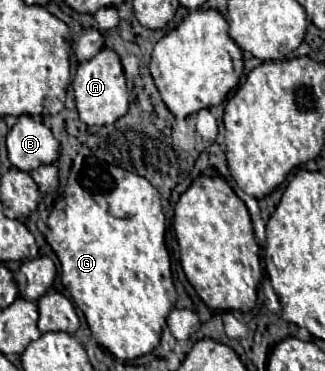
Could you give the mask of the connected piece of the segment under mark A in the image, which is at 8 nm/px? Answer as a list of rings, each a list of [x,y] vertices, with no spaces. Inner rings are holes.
[[[101,48],[97,56],[79,64],[75,78],[73,78],[73,90],[75,90],[79,118],[89,126],[113,124],[117,118],[125,116],[127,112],[127,106],[129,106],[127,82],[123,76],[121,60],[111,48]]]

